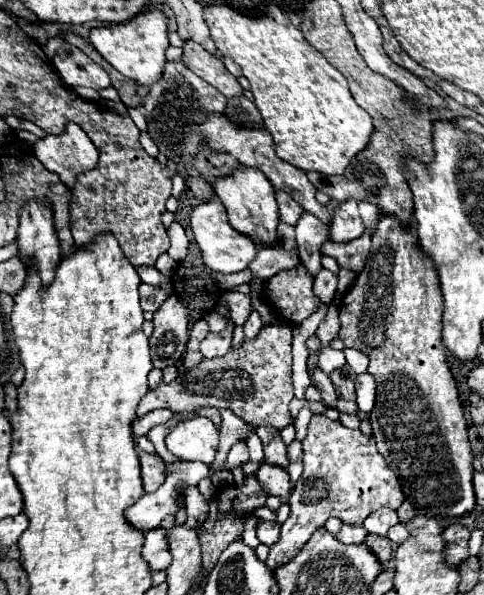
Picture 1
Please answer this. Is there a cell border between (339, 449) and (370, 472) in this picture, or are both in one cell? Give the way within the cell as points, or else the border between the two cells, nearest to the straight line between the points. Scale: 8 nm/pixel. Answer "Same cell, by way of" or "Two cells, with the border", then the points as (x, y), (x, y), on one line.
Same cell, by way of (354, 459)

